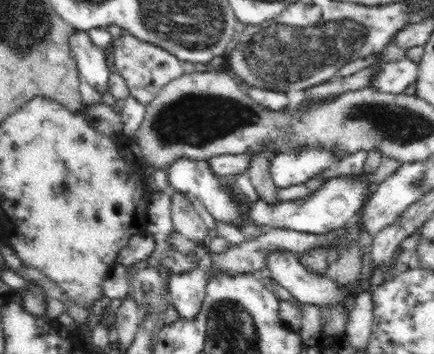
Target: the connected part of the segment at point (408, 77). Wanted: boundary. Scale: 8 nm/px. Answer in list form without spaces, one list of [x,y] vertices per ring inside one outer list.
[[[404,57],[380,64],[378,72],[370,80],[370,85],[378,91],[398,94],[406,90],[406,87],[416,80],[417,75],[418,63]]]

